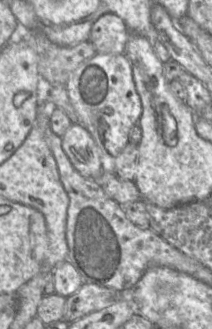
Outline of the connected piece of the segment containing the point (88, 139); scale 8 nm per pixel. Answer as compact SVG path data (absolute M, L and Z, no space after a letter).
M72 124L62 136L62 148L73 167L87 178L102 172L100 151L91 134L79 124Z

